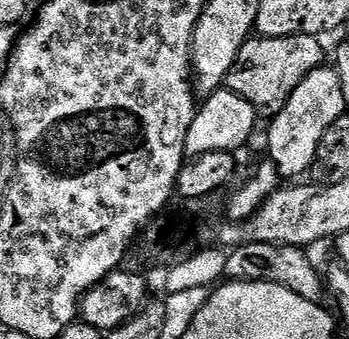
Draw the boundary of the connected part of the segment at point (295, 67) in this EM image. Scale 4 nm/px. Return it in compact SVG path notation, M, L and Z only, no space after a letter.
M260 36L250 38L242 46L234 66L230 70L226 87L234 94L246 98L257 113L265 117L277 116L290 102L290 94L298 90L298 82L306 78L316 68L325 63L324 48L321 41L314 36L287 36L286 38L270 38Z

